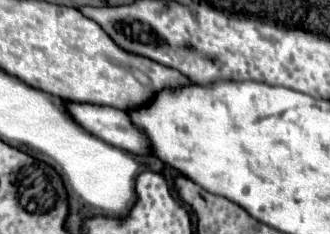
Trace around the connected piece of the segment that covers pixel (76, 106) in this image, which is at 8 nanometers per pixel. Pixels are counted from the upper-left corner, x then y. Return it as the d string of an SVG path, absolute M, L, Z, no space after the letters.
M66 103L66 109L76 119L76 123L106 143L138 155L150 153L146 135L130 121L124 111L116 111L114 107L94 107L88 103Z

